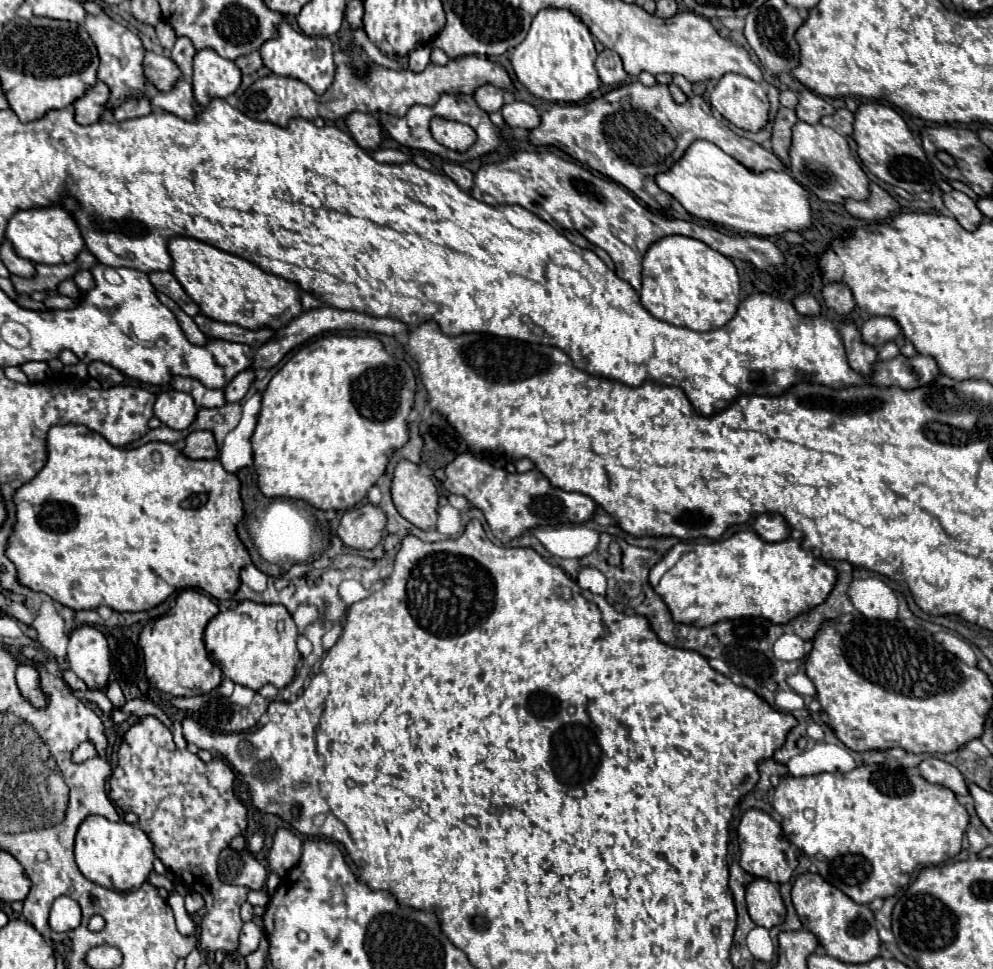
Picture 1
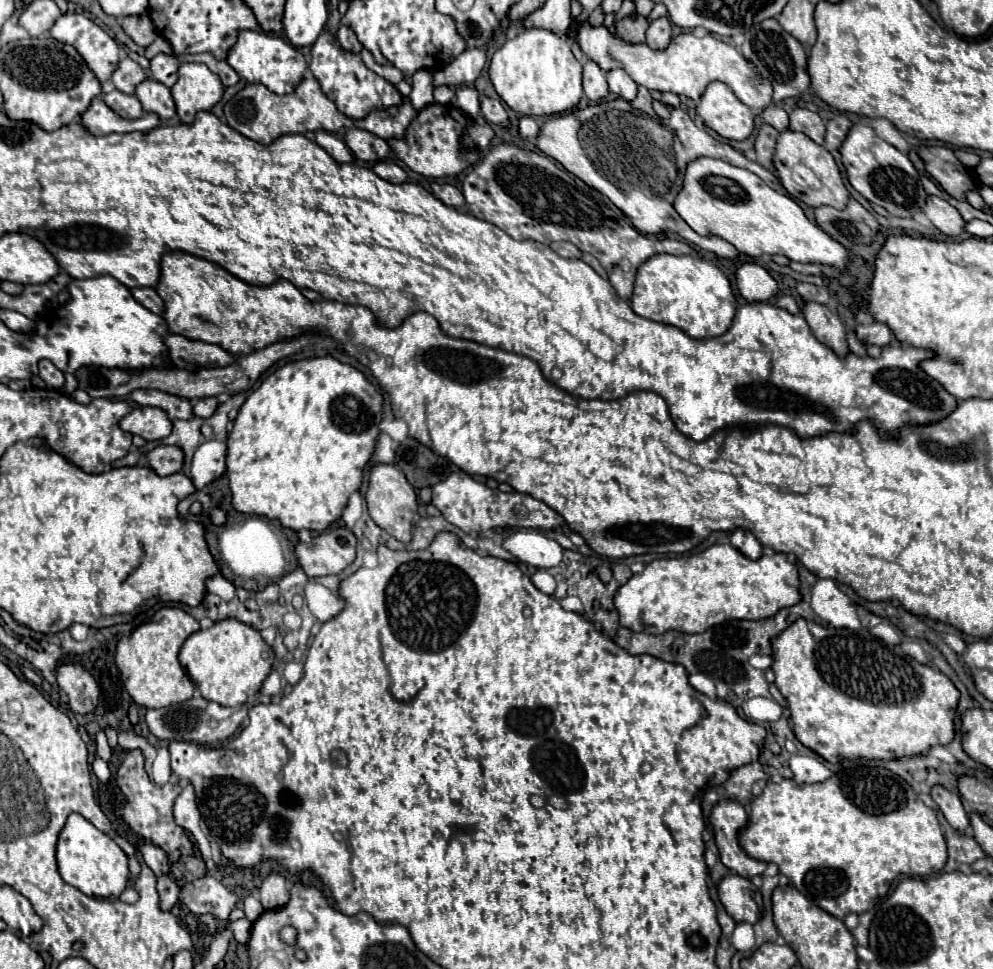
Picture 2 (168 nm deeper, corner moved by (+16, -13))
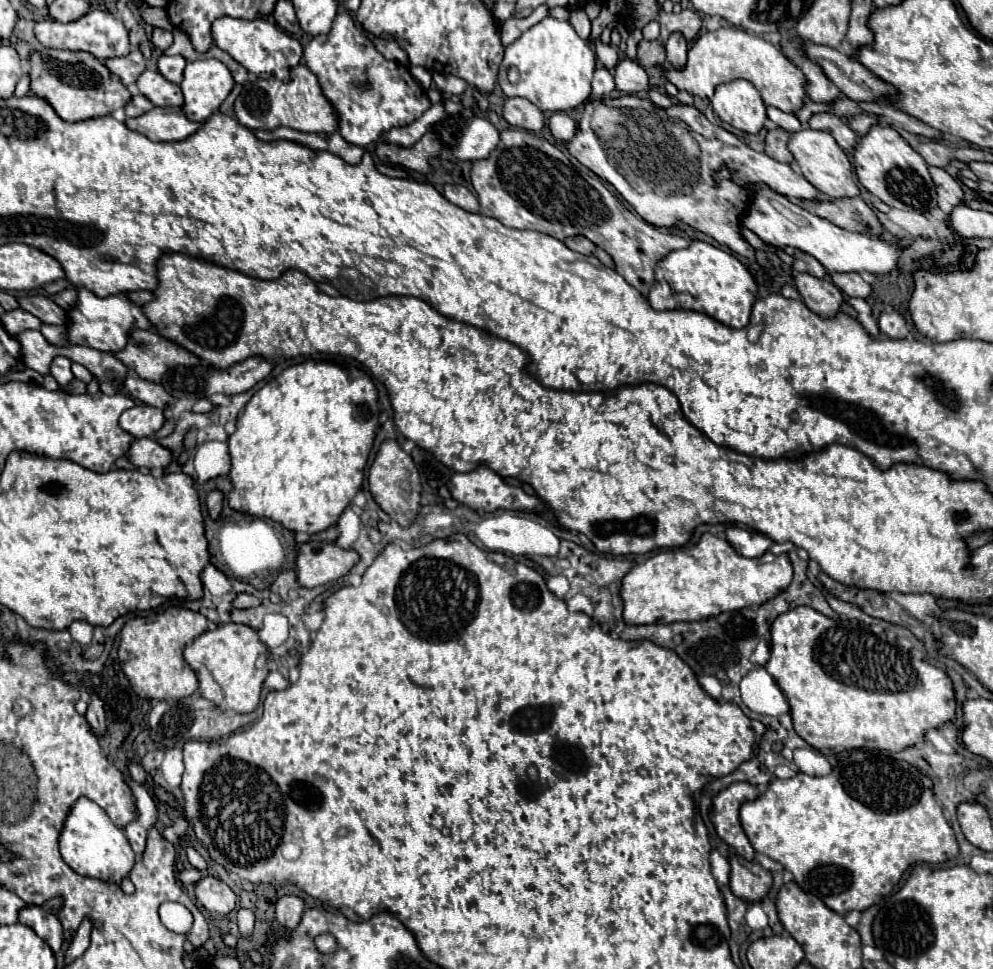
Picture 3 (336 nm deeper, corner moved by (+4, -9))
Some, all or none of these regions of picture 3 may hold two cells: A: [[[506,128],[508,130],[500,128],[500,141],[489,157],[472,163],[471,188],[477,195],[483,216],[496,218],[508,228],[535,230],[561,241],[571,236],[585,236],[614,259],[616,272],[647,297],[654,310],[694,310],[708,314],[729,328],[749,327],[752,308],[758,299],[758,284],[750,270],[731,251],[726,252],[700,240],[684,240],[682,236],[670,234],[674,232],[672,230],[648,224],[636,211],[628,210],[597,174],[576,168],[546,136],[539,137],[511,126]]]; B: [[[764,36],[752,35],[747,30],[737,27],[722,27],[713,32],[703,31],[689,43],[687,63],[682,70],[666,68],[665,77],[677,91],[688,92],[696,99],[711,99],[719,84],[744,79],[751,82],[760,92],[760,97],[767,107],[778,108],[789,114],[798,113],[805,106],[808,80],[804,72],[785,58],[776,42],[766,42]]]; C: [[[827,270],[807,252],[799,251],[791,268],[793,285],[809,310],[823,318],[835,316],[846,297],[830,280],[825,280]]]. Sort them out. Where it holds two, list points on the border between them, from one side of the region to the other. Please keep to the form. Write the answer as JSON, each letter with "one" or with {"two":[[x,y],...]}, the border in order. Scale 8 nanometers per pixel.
{"A":{"two":[[690,240],[686,247],[673,249],[657,263],[654,267],[653,284],[647,296]]},"B":"one","C":{"two":[[791,270],[796,269],[823,278]]}}

